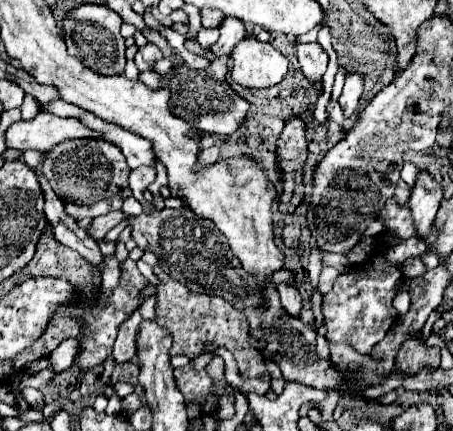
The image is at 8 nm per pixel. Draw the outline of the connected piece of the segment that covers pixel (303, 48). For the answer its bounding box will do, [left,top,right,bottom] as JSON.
[296,43,328,89]

